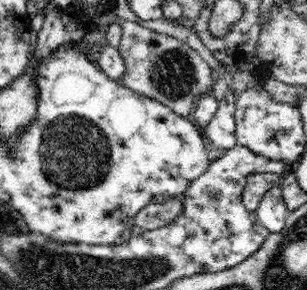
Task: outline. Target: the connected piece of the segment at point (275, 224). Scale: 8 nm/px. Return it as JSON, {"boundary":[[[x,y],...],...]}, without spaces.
{"boundary":[[[281,184],[272,186],[255,212],[259,223],[269,233],[277,233],[285,228],[289,211],[283,199]]]}

